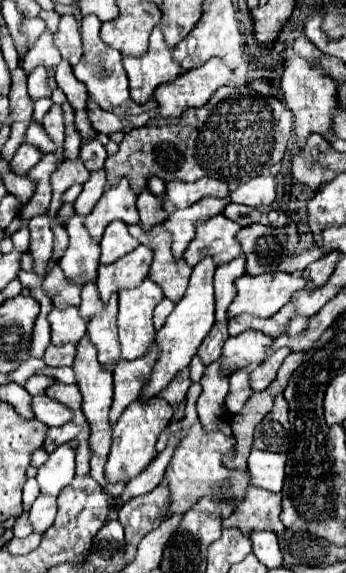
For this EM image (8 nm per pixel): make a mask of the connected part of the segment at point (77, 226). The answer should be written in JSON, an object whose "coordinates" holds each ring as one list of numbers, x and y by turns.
{"coordinates":[[74,215,68,221,66,231,70,237,70,245,58,265,62,267,66,279,78,279,78,283,86,285,86,279,90,279,92,283,96,281,100,245,90,237,82,221,84,217,80,215]]}

